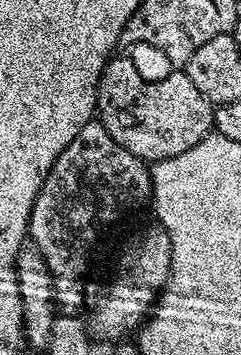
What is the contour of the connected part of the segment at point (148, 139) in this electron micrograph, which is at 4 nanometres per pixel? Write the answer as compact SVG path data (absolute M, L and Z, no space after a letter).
M111 58L100 77L96 108L97 122L102 123L104 129L108 129L112 141L124 145L124 149L128 149L128 153L153 165L162 159L171 159L192 149L192 145L200 145L200 141L204 141L204 137L211 134L214 125L215 104L207 101L204 93L200 93L200 89L196 89L196 85L192 85L192 81L185 73L174 69L169 72L171 75L167 79L154 79L149 83L138 72L138 67L132 60L118 58Z

